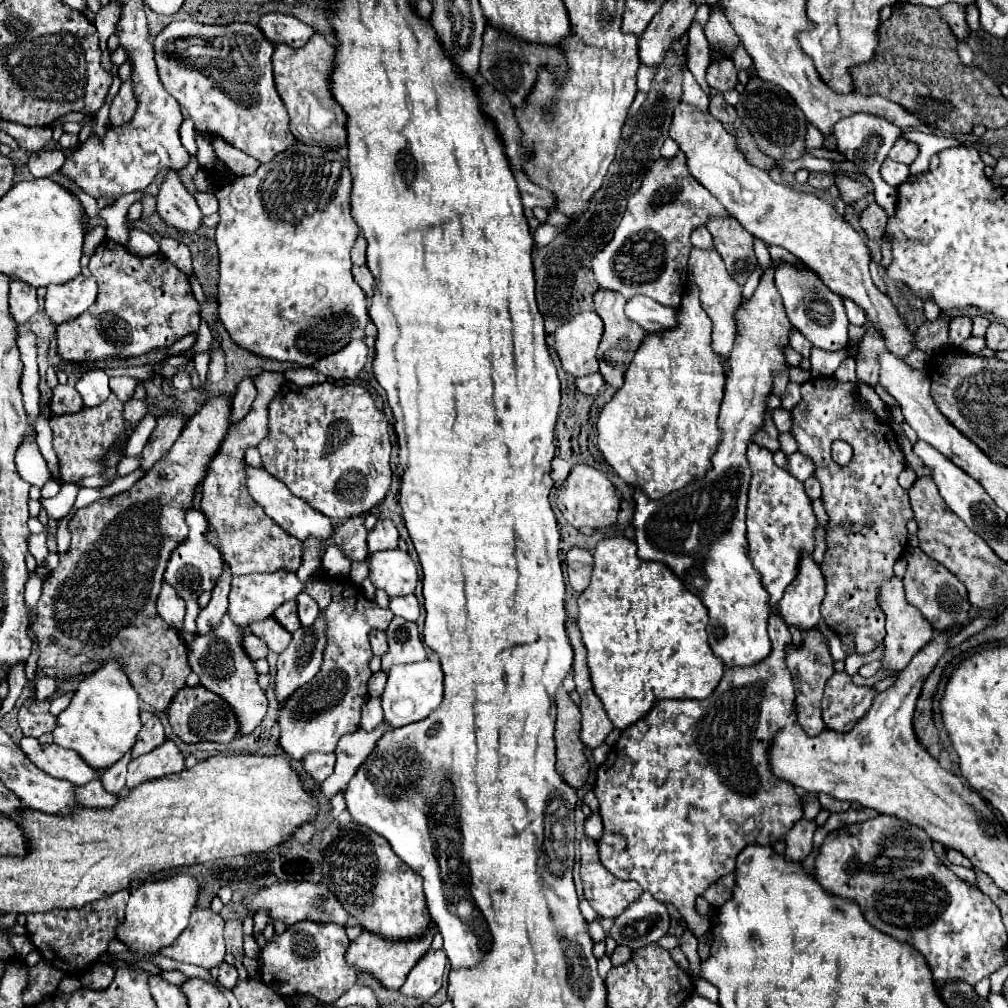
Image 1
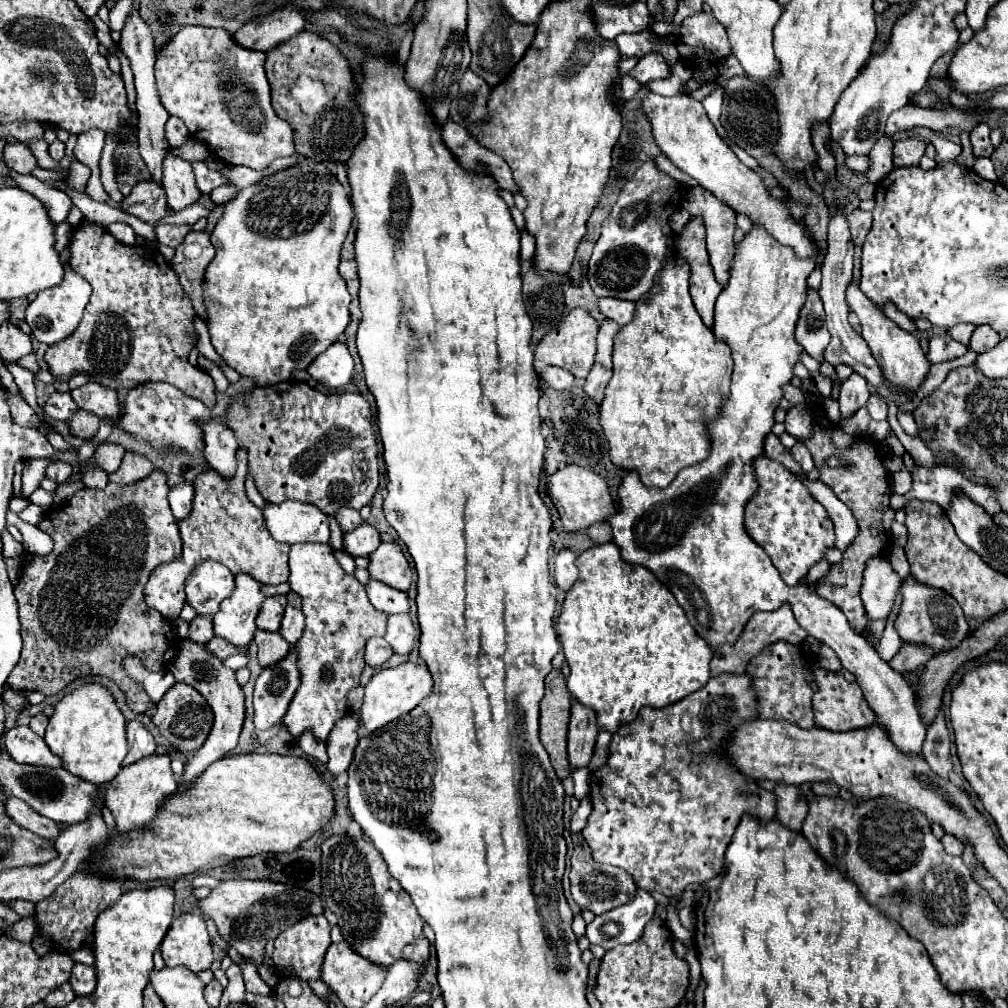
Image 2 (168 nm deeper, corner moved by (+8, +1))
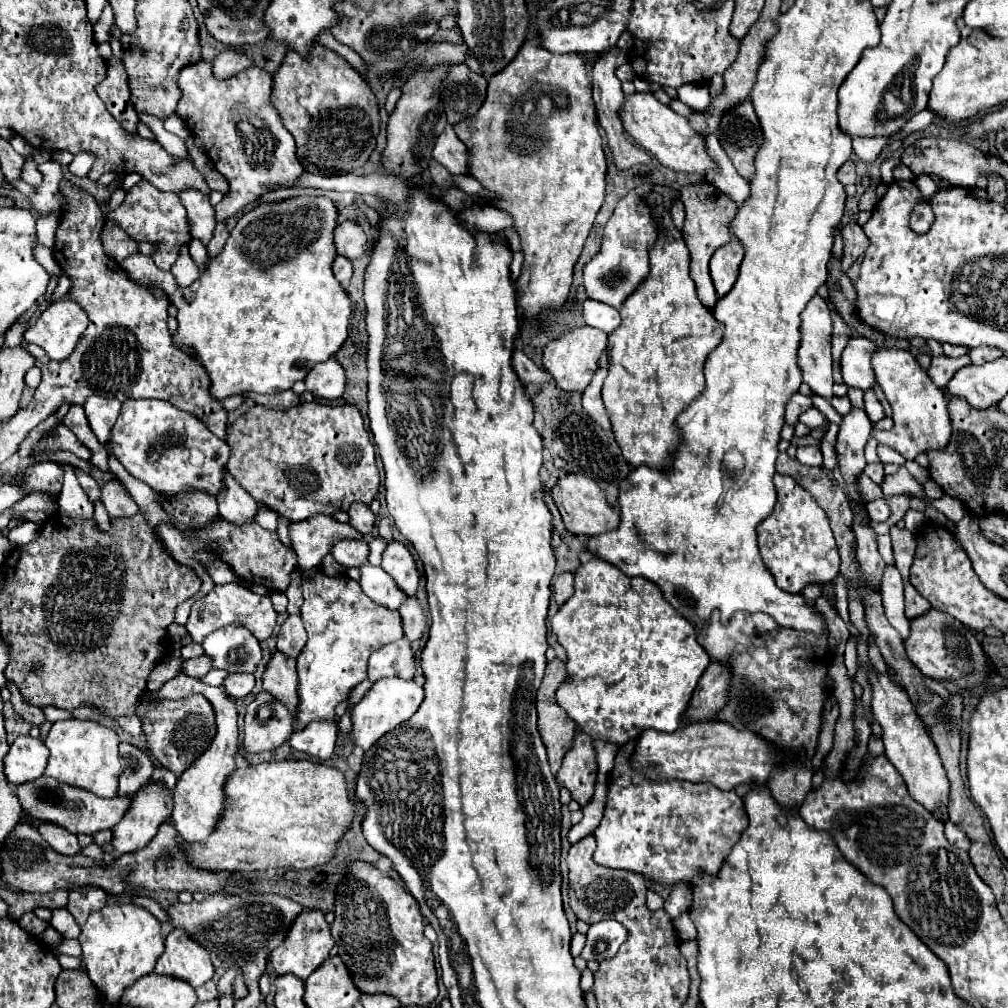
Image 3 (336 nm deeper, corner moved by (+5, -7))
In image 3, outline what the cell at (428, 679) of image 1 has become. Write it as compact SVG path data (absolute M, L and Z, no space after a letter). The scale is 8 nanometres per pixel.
M381 678L371 686L371 690L353 706L351 720L353 720L353 742L363 750L369 750L383 734L393 730L395 726L407 722L423 704L425 690L415 680L403 678Z

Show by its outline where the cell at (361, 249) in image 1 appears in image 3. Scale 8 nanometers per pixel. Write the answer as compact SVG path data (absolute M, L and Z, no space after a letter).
M347 220L335 228L335 246L341 256L355 260L367 250L367 236L359 224Z

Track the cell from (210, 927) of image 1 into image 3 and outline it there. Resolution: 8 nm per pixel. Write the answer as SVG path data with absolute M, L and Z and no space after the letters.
M173 930L165 938L165 952L159 956L155 972L183 978L193 988L199 988L211 980L215 970L209 952L203 950L199 942L191 940L185 930Z

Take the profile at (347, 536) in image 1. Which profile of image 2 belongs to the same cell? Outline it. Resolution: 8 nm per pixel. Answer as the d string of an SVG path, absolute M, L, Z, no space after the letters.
M340 508L340 510L336 512L336 520L338 520L338 524L342 526L344 532L354 530L354 528L358 528L358 526L364 522L362 516L360 516L360 512L356 512L356 510L352 510L352 508Z

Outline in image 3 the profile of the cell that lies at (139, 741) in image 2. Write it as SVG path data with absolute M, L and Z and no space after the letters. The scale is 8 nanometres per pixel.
M121 742L119 754L123 764L123 774L119 776L119 794L129 796L151 780L153 762L143 750L129 742Z

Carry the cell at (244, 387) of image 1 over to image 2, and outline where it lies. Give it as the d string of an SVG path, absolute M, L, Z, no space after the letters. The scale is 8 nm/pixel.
M220 416L212 420L212 426L204 426L204 432L206 432L204 458L216 474L220 474L224 480L230 480L236 474L238 446L236 446L236 440L232 438L232 430L224 426L224 418L226 416Z

